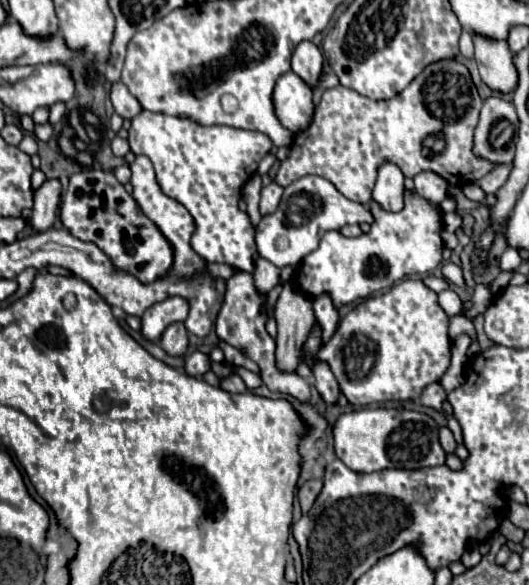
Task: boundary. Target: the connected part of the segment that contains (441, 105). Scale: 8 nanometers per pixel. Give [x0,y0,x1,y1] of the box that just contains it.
[275,60,495,204]

